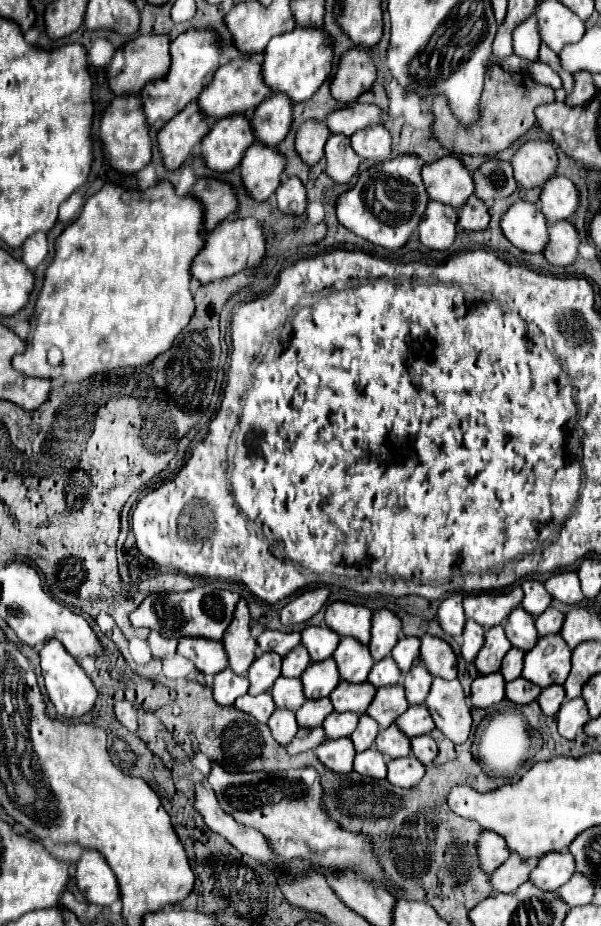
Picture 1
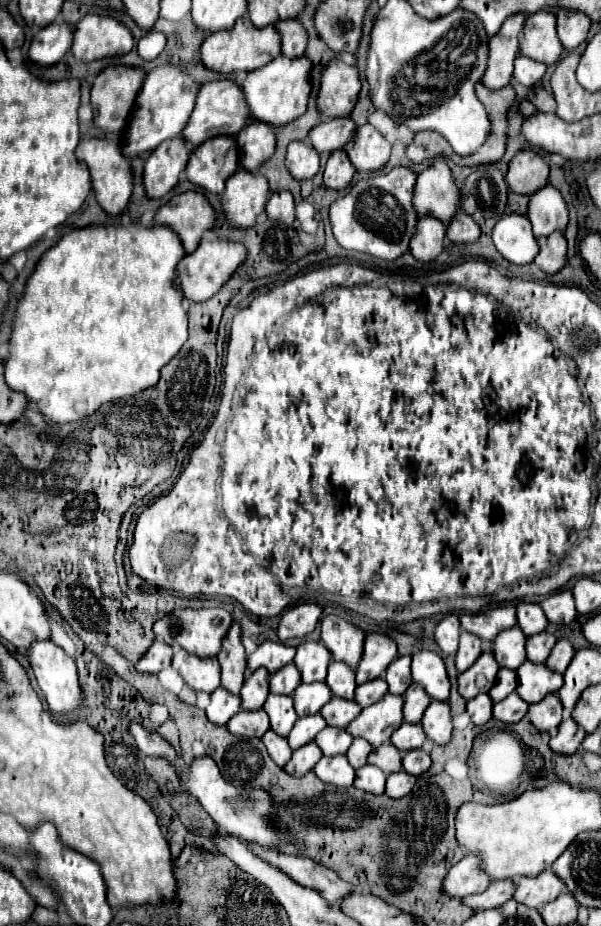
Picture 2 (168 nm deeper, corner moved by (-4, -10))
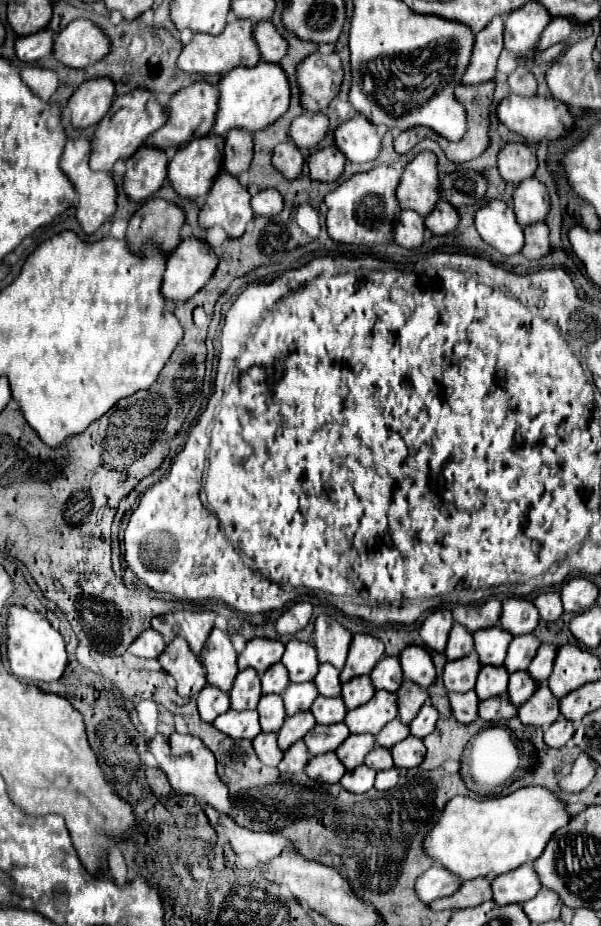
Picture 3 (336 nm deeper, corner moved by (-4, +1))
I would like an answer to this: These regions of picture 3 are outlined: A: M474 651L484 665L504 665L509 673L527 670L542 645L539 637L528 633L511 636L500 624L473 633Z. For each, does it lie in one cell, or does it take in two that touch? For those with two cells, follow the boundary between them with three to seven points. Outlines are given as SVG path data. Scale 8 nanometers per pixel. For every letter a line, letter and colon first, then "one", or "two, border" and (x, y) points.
A: two, border (513, 636), (508, 644), (504, 664)

